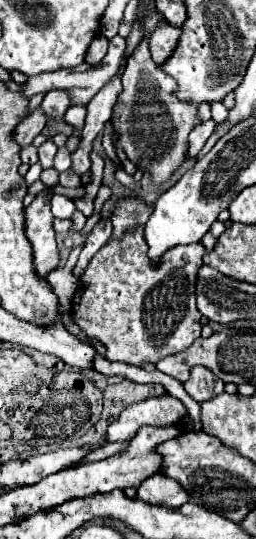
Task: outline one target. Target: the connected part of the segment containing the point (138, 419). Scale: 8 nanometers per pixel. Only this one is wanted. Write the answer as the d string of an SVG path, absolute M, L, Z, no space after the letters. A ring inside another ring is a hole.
M169 394L131 404L121 412L119 420L109 426L107 442L133 438L141 426L175 426L181 422L185 412L185 406Z

